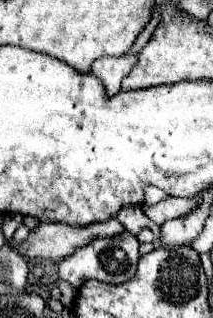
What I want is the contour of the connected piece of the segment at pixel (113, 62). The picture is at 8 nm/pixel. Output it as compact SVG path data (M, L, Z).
M126 53L120 57L100 57L92 63L92 75L96 75L108 95L116 95L120 91L120 81L132 71L138 61L138 53Z

